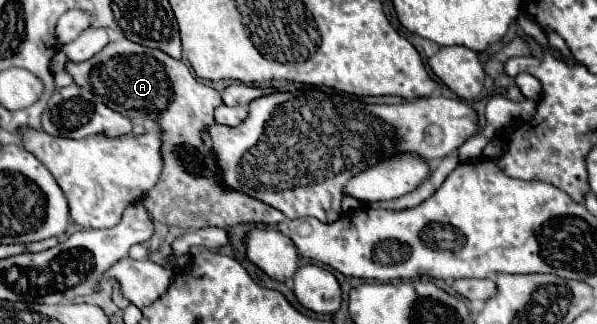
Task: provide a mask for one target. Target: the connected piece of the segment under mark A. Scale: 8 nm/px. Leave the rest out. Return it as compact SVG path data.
M122 37L108 43L88 61L68 61L66 71L76 85L96 93L96 97L100 97L110 109L120 111L136 123L142 119L154 119L160 123L160 129L164 131L164 169L158 183L146 193L146 199L142 199L142 205L152 219L184 231L232 227L238 223L278 225L286 219L278 209L272 209L262 201L244 193L228 193L220 187L220 171L216 169L212 151L204 147L200 133L214 123L214 109L222 105L222 97L216 89L192 77L182 61L172 59L160 49L150 49Z

